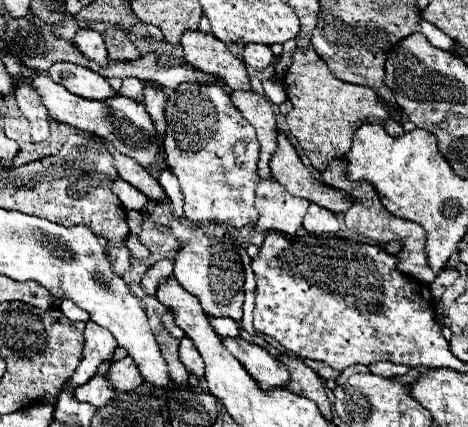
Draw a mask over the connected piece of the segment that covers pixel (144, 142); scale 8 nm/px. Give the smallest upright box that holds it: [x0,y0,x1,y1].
[31,74,159,176]

